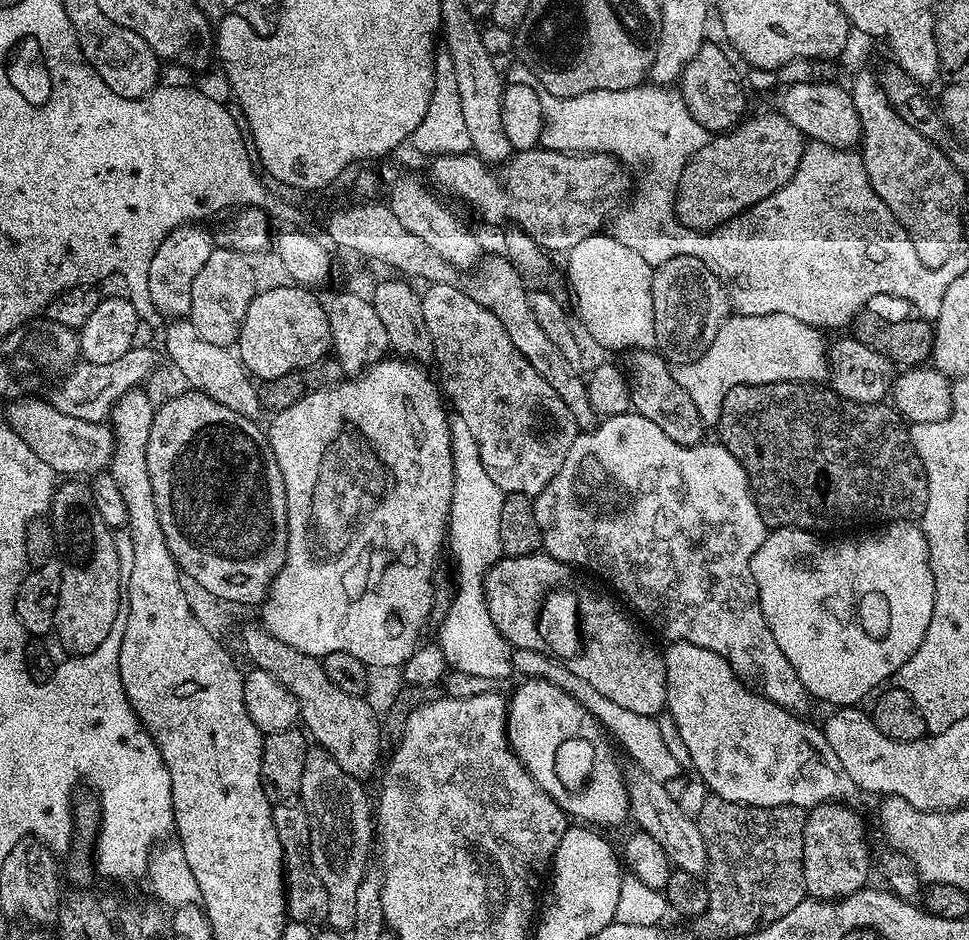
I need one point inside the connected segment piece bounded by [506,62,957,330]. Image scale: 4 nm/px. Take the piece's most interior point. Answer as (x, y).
(820, 248)

